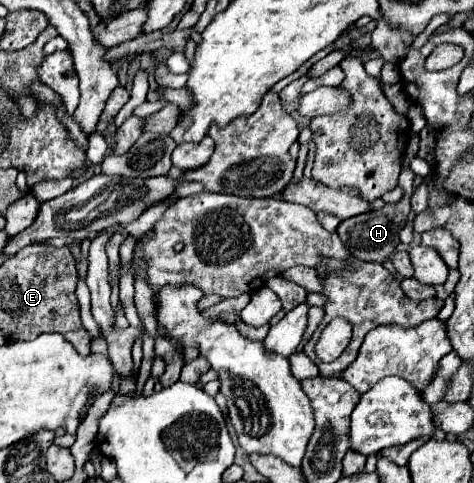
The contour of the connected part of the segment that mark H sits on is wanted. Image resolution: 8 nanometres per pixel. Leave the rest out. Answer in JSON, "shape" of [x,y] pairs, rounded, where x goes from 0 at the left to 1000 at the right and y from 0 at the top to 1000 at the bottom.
{"shape":[[[852,342],[840,371],[840,385],[850,389],[850,412],[833,424],[808,424],[795,437],[774,437],[749,449],[736,449],[728,458],[719,458],[711,487],[724,503],[732,503],[732,516],[741,516],[741,528],[757,540],[795,540],[795,545],[812,545],[825,524],[833,524],[838,507],[842,507],[842,478],[854,470],[859,445],[867,437],[867,400],[871,400],[871,358],[867,358],[865,342]]]}

